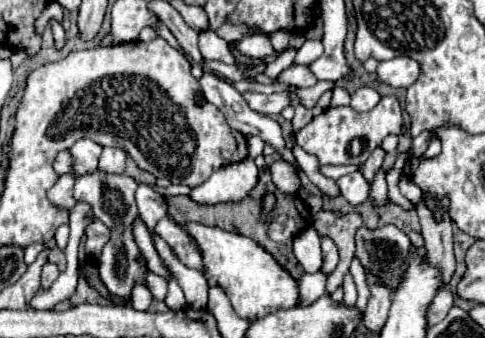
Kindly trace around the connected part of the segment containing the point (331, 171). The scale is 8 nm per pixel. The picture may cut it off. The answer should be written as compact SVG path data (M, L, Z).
M324 165L324 167L320 167L320 173L326 177L332 177L332 179L340 179L342 175L352 173L354 169L358 169L358 167L354 167L354 165Z

